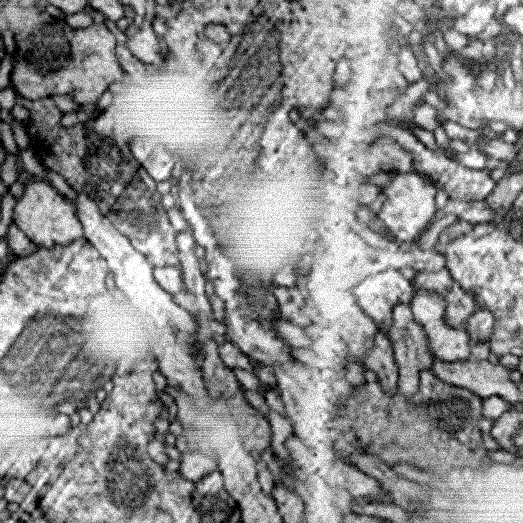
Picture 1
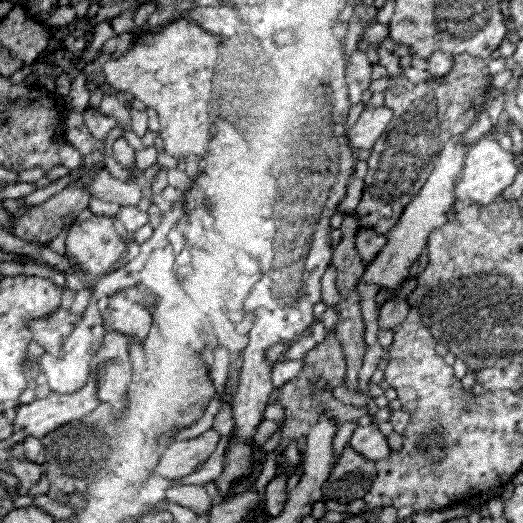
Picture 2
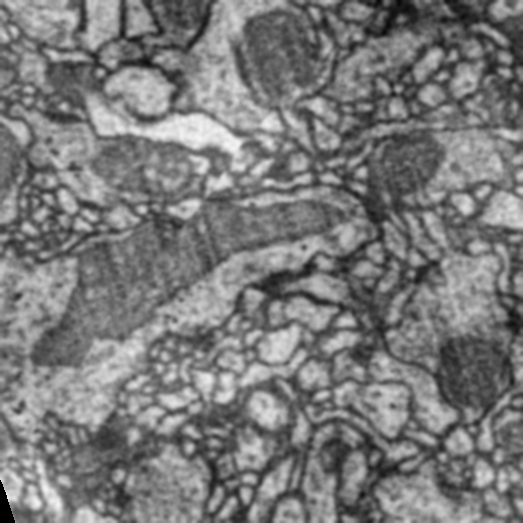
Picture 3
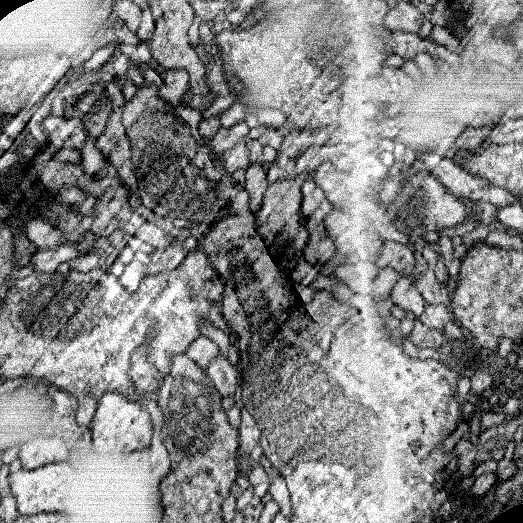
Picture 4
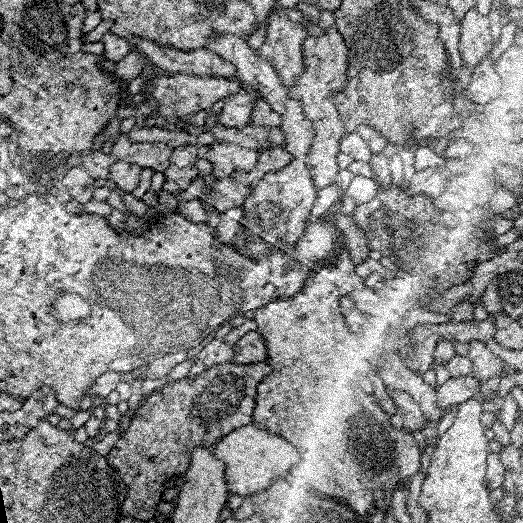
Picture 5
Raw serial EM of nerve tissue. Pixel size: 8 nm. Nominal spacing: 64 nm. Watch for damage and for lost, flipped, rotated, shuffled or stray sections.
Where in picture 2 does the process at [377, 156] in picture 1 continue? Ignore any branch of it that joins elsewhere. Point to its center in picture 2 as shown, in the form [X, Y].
[108, 189]

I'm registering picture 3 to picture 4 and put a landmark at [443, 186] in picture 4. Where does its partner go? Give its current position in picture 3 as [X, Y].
[280, 448]

